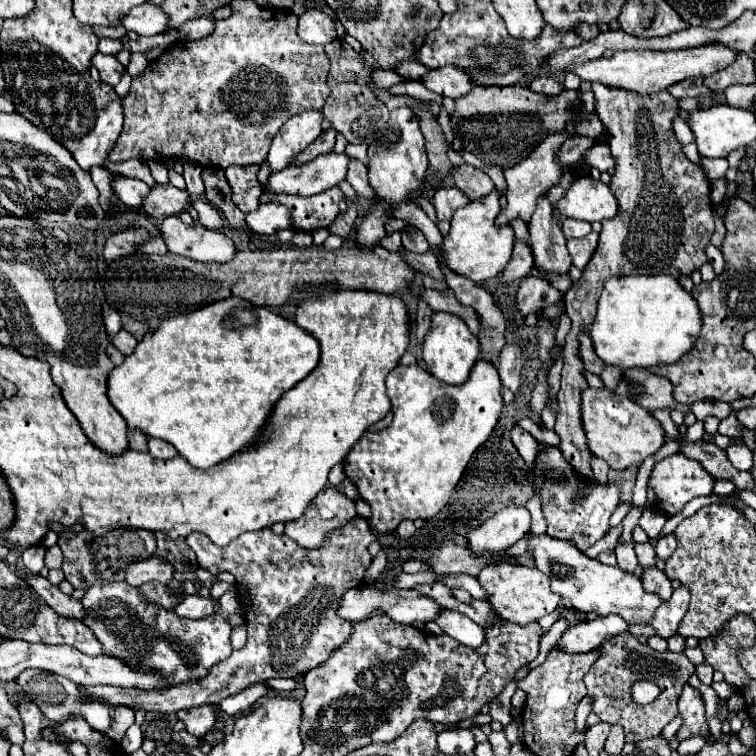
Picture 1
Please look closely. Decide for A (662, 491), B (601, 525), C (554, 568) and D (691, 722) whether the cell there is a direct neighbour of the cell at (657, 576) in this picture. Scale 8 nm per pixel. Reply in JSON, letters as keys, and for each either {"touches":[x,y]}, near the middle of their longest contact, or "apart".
{"A":"apart","B":"apart","C":{"touches":[650,592]},"D":"apart"}

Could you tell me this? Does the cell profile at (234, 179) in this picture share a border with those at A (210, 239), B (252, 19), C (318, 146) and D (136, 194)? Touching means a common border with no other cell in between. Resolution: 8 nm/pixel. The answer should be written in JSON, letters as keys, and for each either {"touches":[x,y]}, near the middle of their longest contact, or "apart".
{"A":"apart","B":{"touches":[242,165]},"C":"apart","D":"apart"}

